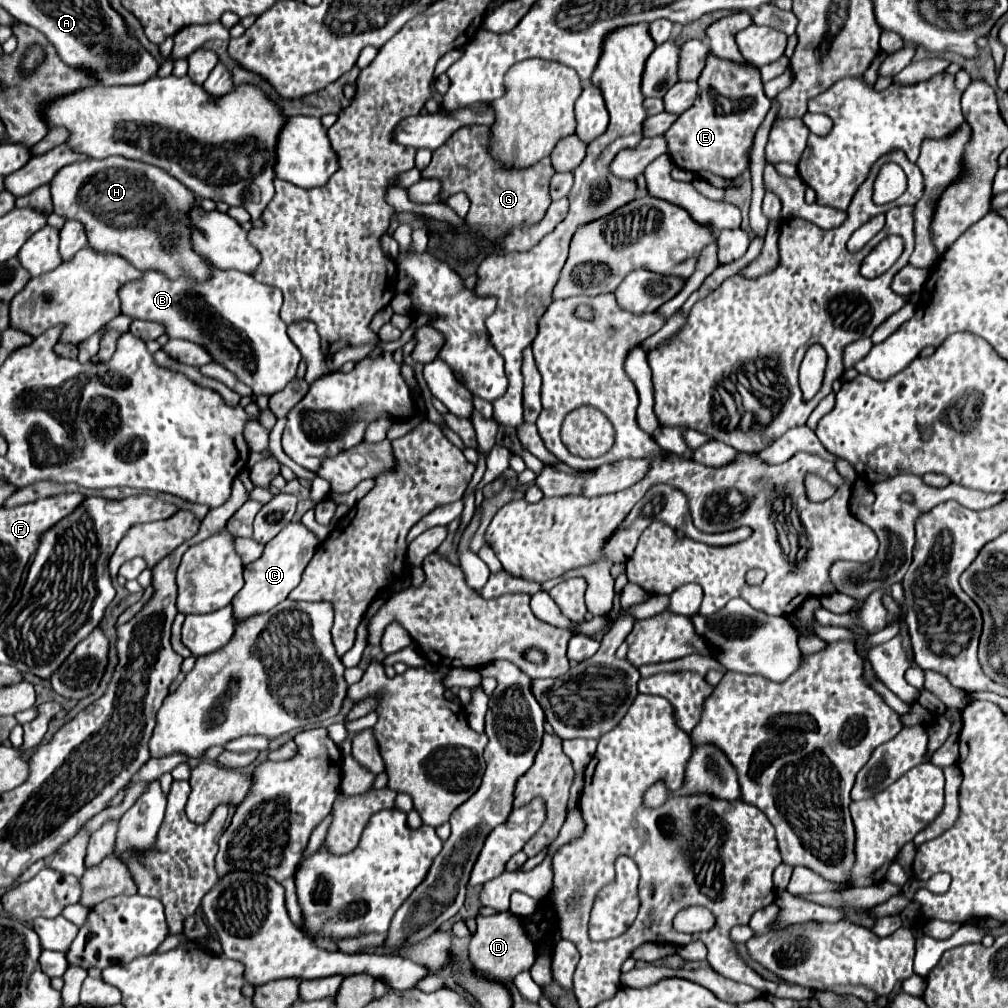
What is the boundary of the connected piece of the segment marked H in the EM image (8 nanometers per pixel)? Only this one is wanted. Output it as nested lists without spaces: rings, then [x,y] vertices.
[[[125,157],[85,159],[57,171],[49,185],[53,211],[65,221],[81,221],[93,251],[119,255],[139,271],[155,269],[171,279],[183,273],[199,279],[199,271],[209,271],[189,241],[187,213],[195,207],[193,193],[163,169]]]

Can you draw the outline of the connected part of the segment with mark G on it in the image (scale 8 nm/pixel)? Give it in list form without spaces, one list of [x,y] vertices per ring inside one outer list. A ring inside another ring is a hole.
[[[485,125],[461,127],[461,131],[455,131],[453,139],[445,143],[445,147],[433,151],[433,159],[421,171],[421,177],[423,179],[433,177],[441,183],[439,193],[441,203],[445,203],[447,197],[451,197],[457,191],[467,193],[471,201],[467,219],[469,227],[491,241],[499,241],[515,227],[531,227],[543,219],[547,207],[551,205],[549,181],[555,171],[549,159],[541,159],[539,163],[519,171],[501,169],[497,163],[493,163],[487,145],[489,145],[489,127]]]

